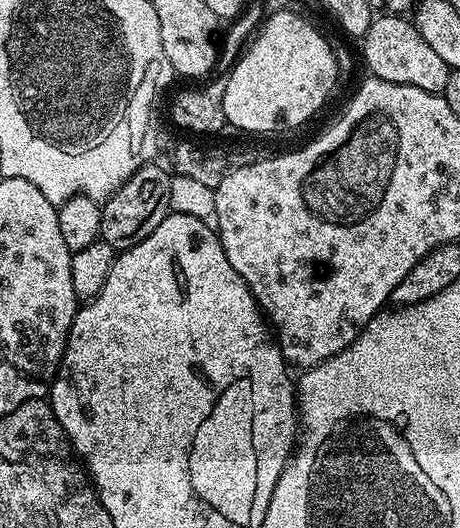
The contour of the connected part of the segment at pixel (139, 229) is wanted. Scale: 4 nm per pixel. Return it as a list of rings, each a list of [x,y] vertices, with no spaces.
[[[146,165],[140,167],[129,179],[126,179],[114,195],[104,200],[101,208],[101,234],[99,238],[107,241],[114,252],[120,253],[139,245],[143,237],[151,237],[159,221],[171,213],[171,175],[161,167]]]

